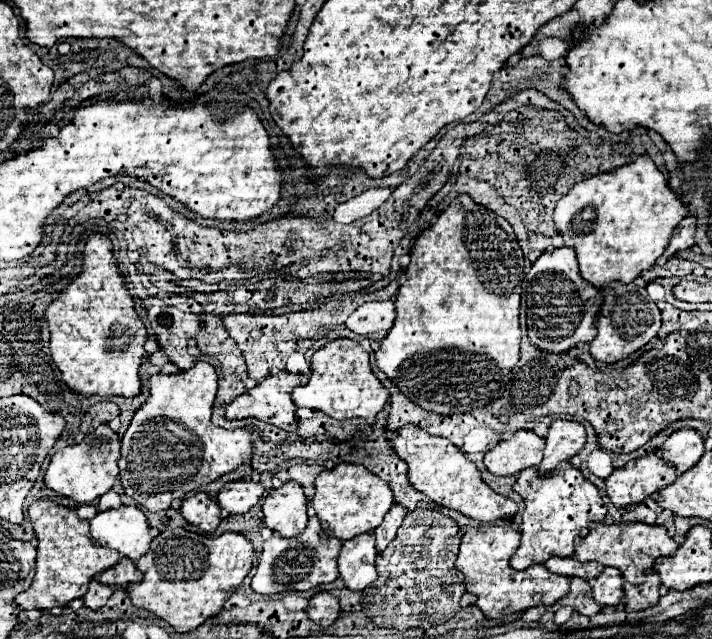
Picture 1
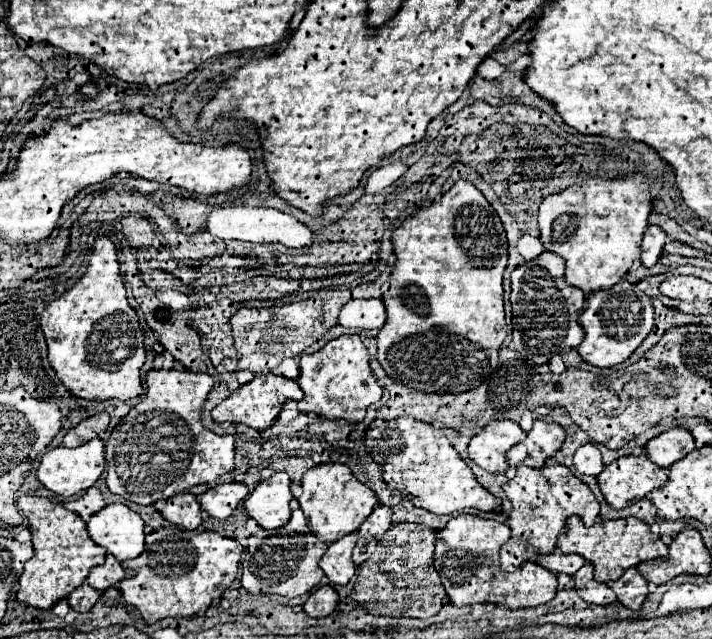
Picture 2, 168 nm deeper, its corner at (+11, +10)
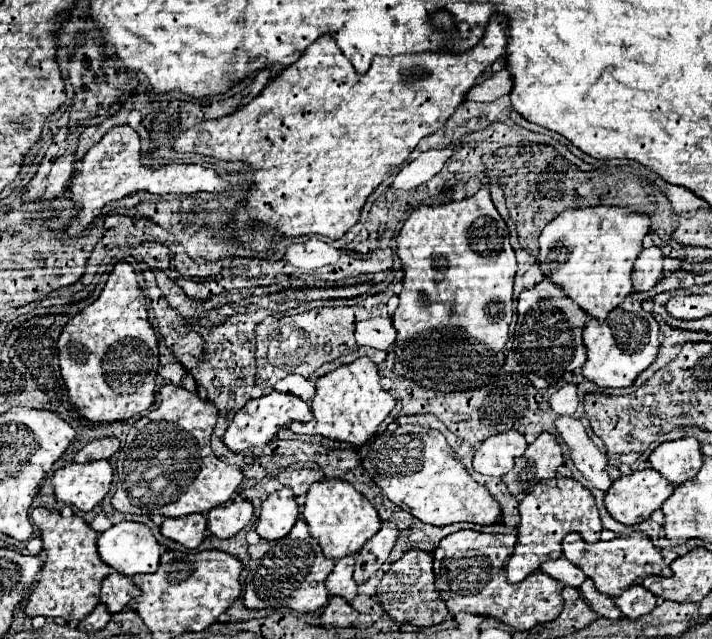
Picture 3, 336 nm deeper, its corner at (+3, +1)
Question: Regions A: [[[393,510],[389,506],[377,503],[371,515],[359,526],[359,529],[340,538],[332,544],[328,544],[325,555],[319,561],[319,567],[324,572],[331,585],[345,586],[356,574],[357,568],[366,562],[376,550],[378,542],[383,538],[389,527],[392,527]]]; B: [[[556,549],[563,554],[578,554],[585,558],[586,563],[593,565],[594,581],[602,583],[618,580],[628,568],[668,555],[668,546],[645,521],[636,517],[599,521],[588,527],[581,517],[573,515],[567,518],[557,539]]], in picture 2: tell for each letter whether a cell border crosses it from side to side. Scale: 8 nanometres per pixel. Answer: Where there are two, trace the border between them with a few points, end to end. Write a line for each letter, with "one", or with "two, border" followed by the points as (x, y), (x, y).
A: two, border (357, 531), (357, 538), (351, 550), (351, 559), (356, 568)
B: one

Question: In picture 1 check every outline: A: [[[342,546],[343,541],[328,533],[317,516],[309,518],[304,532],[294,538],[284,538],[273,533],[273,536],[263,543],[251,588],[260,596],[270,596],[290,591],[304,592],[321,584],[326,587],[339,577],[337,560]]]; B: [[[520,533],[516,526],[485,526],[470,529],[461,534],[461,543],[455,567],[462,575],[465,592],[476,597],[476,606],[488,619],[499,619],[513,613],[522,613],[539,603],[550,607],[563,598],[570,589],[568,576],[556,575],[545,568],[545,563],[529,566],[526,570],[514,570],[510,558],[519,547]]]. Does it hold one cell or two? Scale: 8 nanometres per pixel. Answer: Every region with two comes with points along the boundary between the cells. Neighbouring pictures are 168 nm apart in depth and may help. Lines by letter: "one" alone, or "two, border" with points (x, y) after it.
A: one
B: one

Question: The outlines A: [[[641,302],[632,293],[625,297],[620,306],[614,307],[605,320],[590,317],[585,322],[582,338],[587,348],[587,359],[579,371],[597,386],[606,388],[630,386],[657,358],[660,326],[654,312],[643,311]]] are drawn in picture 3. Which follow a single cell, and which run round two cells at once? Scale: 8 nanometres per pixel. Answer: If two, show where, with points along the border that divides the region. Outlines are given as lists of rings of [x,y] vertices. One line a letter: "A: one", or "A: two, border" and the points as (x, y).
A: one

